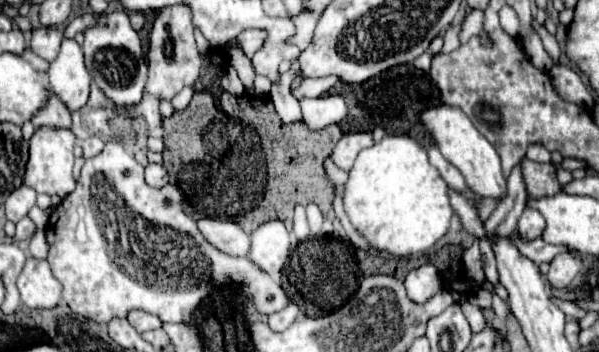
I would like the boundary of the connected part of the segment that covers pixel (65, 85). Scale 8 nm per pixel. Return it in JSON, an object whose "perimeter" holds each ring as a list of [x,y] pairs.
{"perimeter":[[[74,40],[62,42],[58,58],[50,64],[48,78],[54,94],[66,104],[70,112],[86,106],[92,78],[84,66],[82,48]]]}

